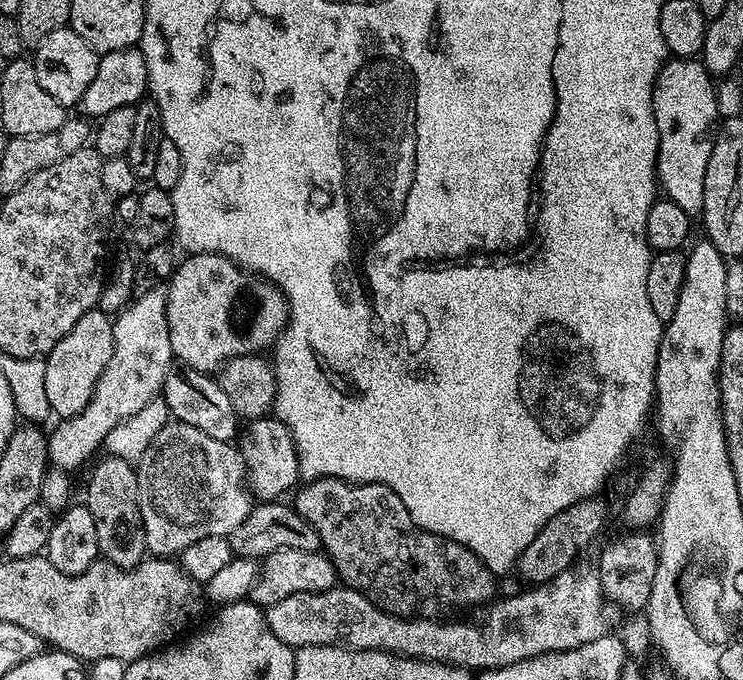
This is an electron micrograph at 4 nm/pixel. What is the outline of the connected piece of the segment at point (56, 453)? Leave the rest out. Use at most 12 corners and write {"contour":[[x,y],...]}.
{"contour":[[167,291],[113,319],[114,346],[90,402],[47,433],[75,473],[114,426],[161,395],[174,364]]}

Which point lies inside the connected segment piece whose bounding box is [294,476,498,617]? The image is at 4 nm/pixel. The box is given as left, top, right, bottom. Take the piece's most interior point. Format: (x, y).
(376, 548)

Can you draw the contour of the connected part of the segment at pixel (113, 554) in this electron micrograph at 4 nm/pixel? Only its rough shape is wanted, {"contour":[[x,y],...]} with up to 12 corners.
{"contour":[[105,455],[86,503],[103,559],[137,568],[149,555],[135,467]]}

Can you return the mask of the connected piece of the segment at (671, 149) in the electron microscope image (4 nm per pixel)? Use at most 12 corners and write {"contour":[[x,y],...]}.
{"contour":[[669,58],[652,87],[658,188],[702,206],[722,116],[699,59]]}

